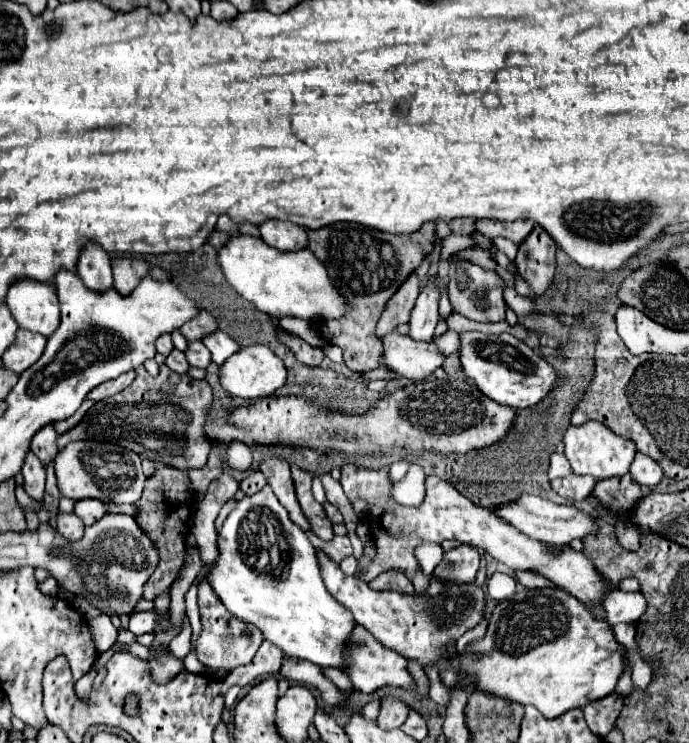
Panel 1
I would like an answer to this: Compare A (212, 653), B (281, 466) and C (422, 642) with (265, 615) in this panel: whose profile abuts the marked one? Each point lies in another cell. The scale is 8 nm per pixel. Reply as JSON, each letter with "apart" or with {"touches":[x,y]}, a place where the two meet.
{"A":{"touches":[231,612]},"B":{"touches":[285,508]},"C":{"touches":[329,592]}}

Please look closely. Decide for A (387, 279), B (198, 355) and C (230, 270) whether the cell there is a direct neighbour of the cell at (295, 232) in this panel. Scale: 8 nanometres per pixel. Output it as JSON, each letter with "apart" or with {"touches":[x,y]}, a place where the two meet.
{"A":{"touches":[306,237]},"B":"apart","C":{"touches":[279,248]}}

